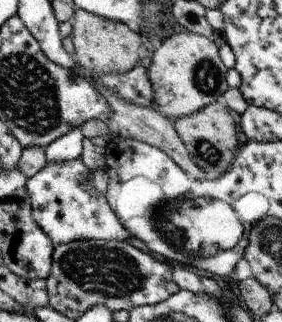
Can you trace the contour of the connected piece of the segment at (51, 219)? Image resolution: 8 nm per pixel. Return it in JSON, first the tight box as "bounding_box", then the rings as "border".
{"bounding_box":[26,158,132,245],"border":[[[80,158],[66,162],[47,162],[38,174],[28,179],[26,188],[32,218],[52,240],[53,245],[86,239],[126,241],[132,238],[130,230],[124,228],[120,218],[110,208],[105,194],[93,186],[92,175],[93,172]]]}

